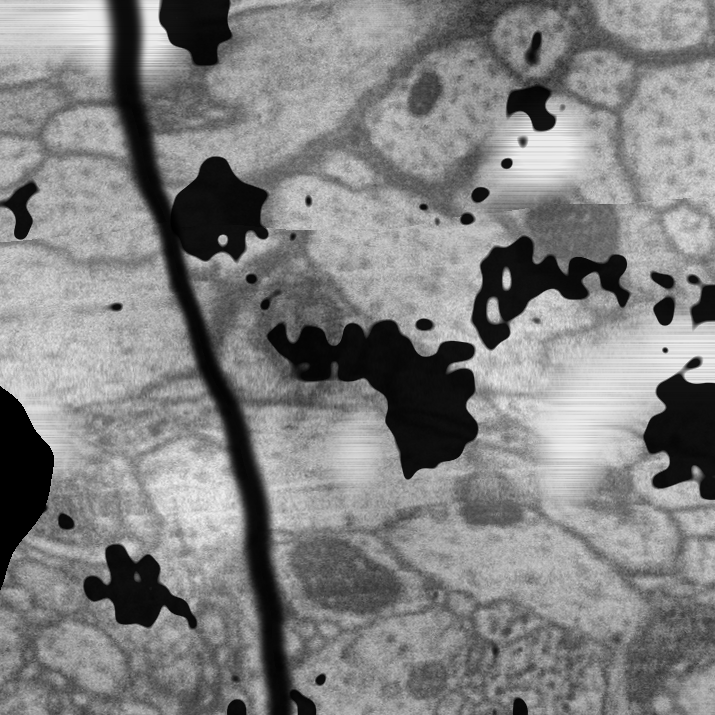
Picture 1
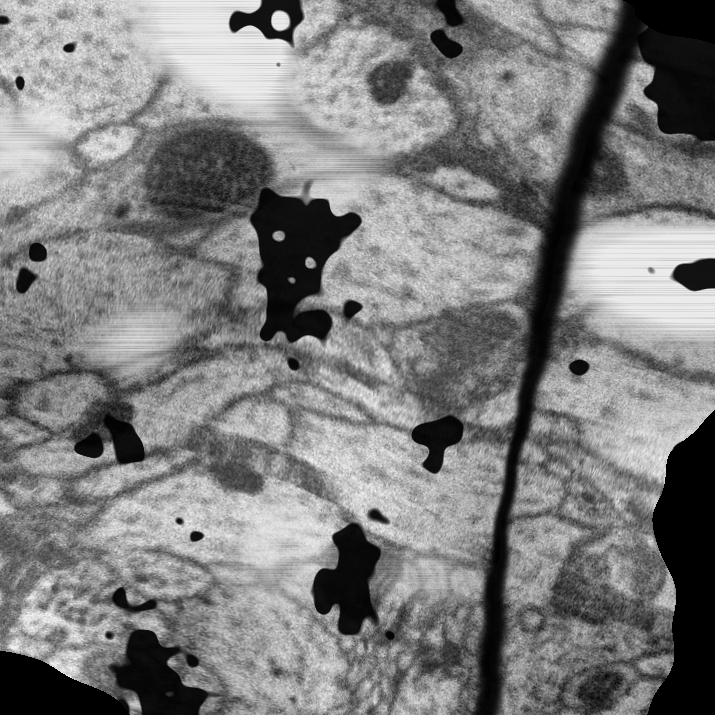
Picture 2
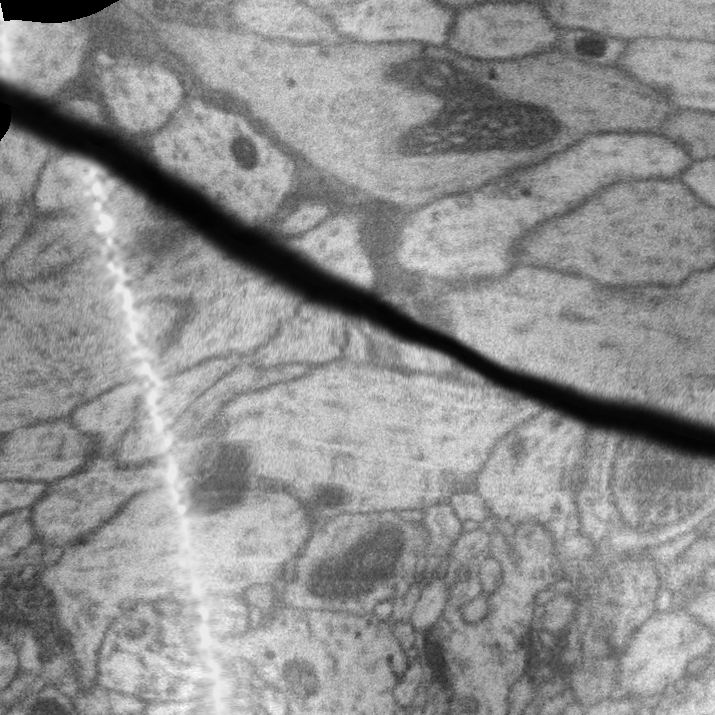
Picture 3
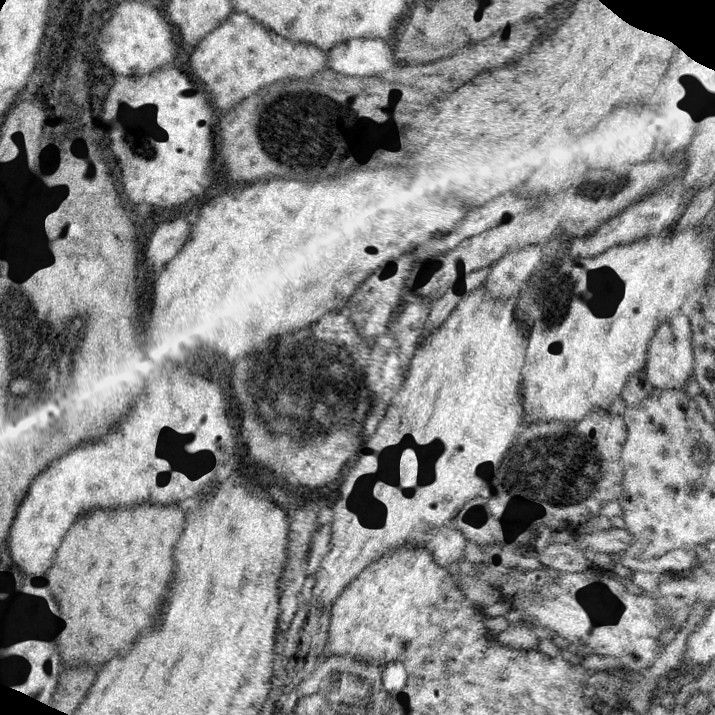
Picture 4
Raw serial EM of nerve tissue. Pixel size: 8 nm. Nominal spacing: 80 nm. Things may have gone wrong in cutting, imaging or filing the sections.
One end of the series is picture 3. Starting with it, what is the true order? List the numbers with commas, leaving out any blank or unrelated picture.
3, 1, 4, 2

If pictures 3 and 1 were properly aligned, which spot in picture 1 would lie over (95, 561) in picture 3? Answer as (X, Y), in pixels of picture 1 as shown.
(624, 593)

